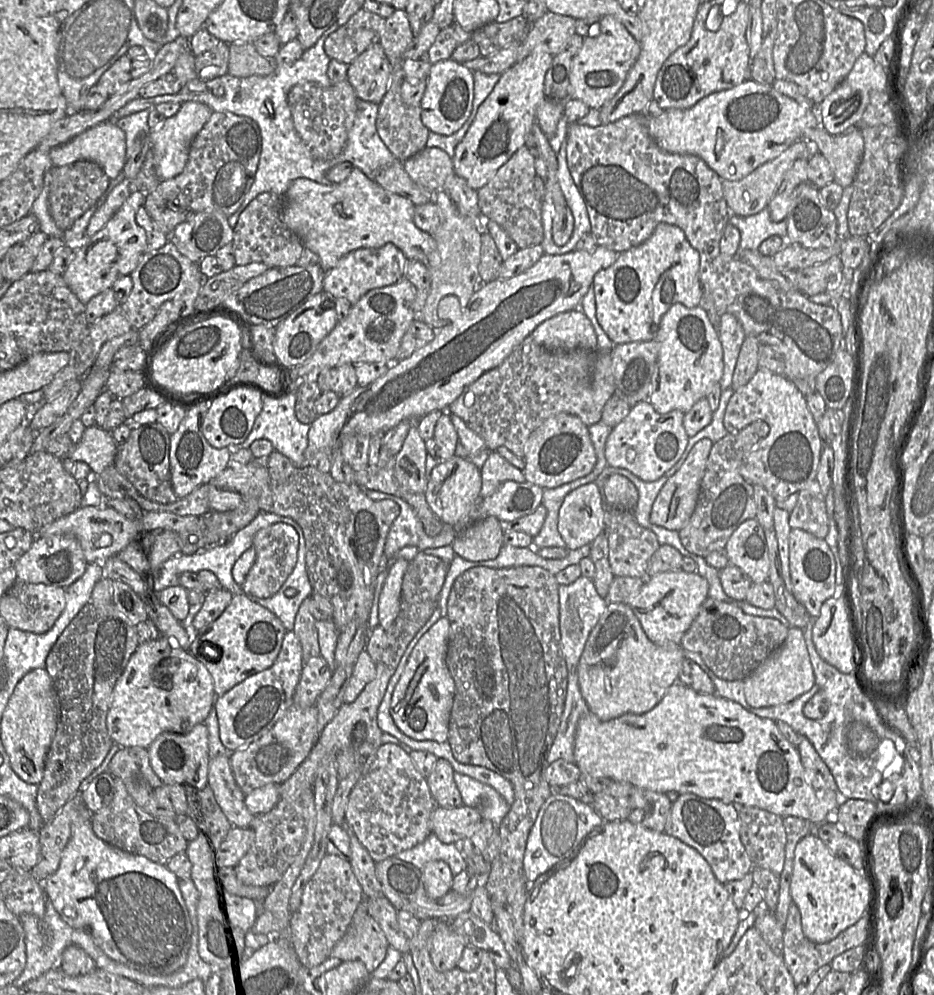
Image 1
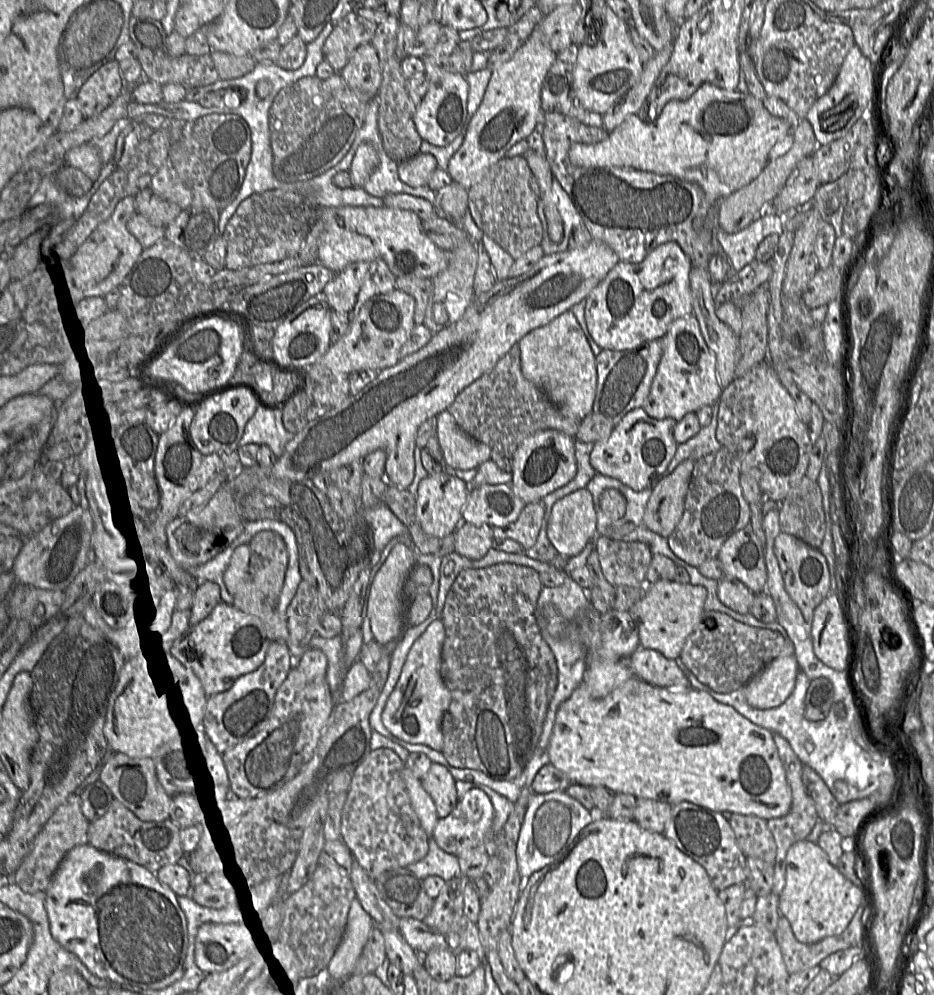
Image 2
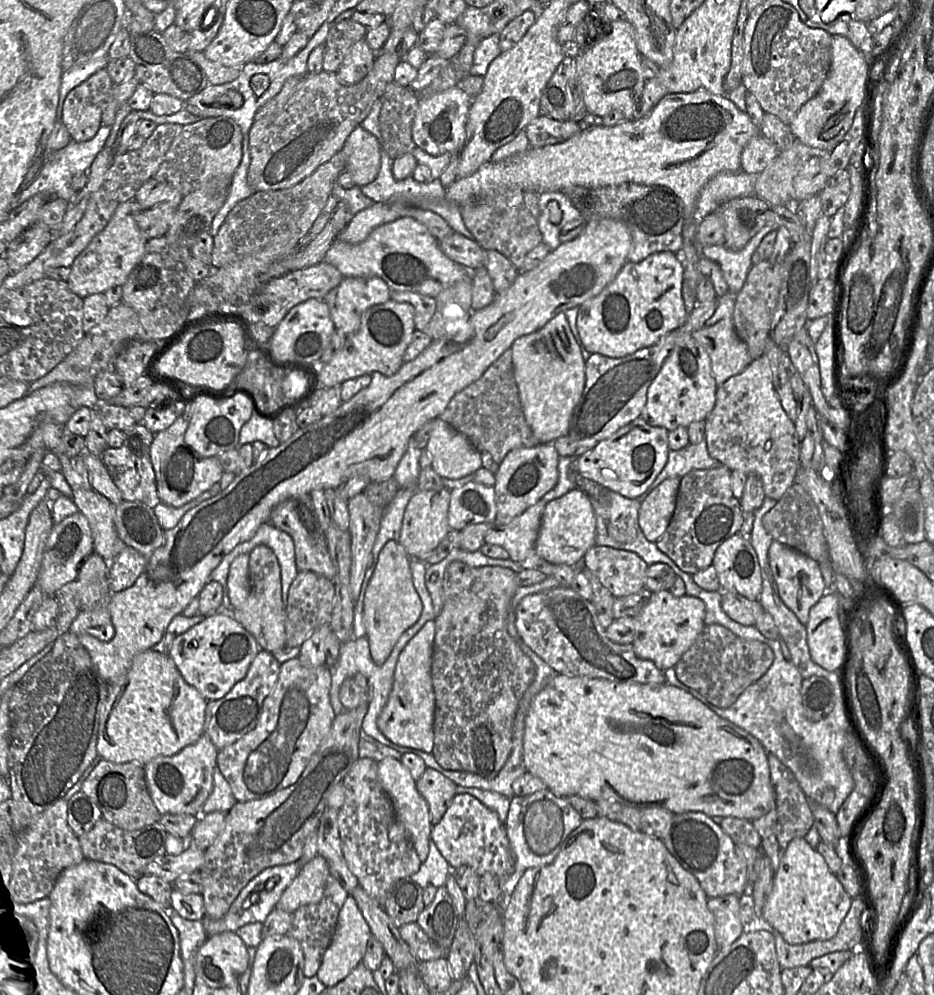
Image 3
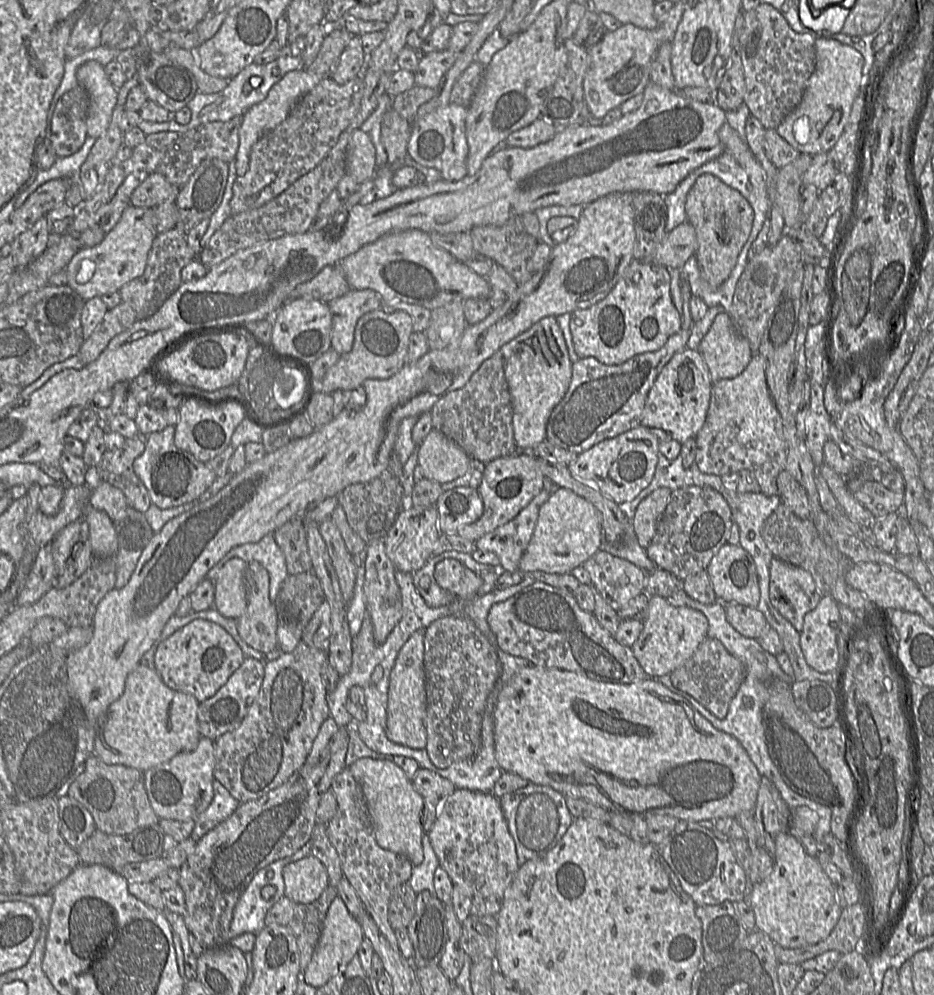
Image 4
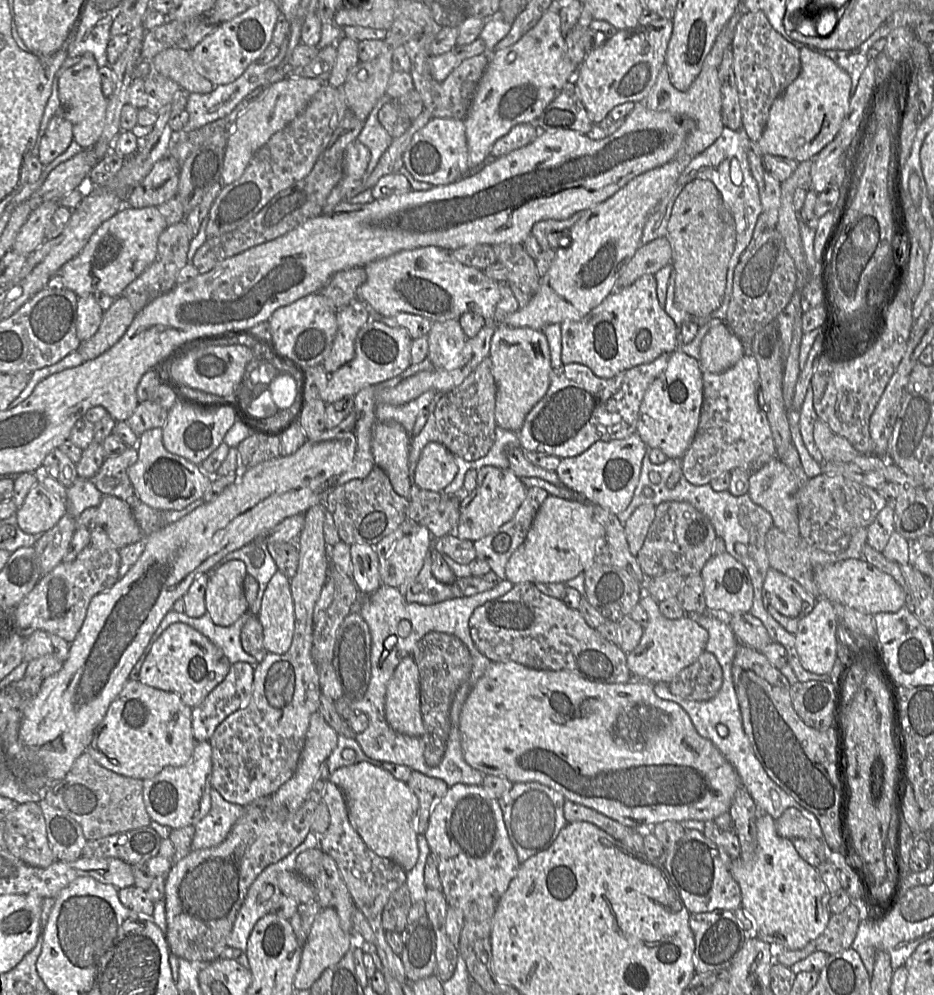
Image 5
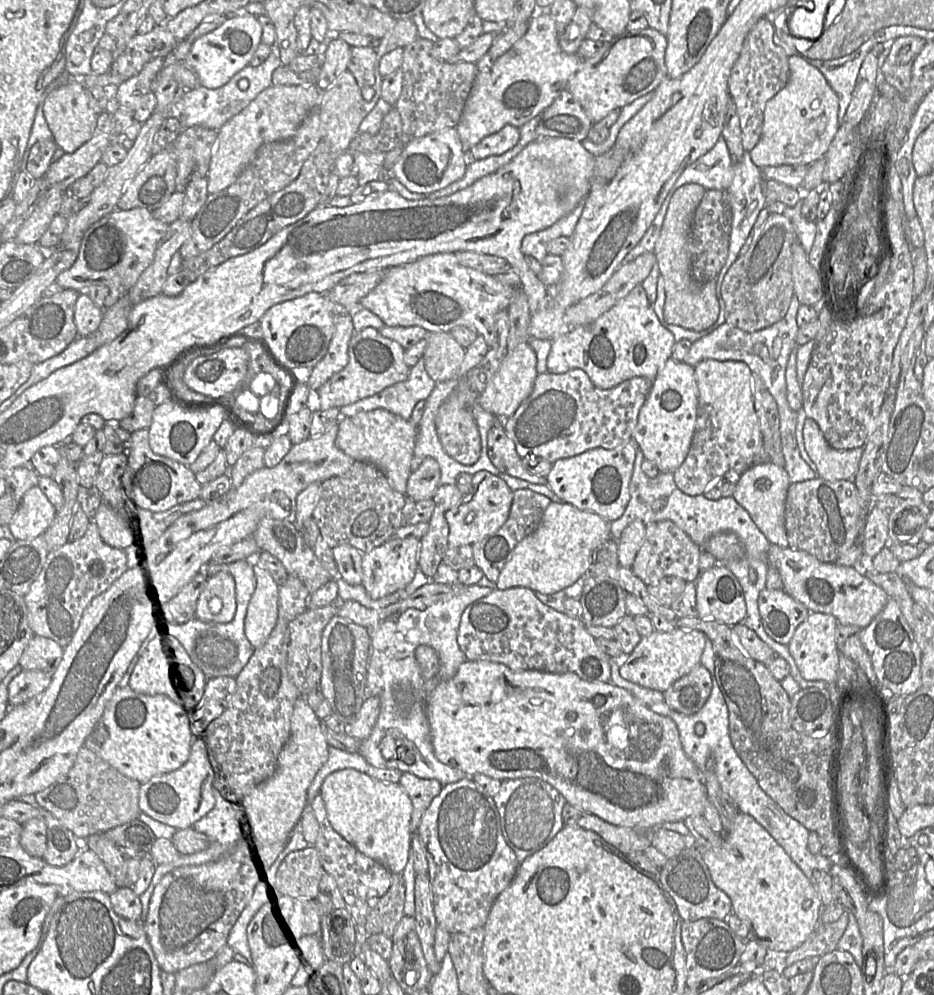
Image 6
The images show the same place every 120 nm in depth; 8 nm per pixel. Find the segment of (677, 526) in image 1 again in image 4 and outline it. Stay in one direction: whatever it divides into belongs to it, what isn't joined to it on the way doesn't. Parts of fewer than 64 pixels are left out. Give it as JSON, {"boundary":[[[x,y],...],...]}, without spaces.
{"boundary":[[[666,487],[654,490],[636,507],[632,518],[633,528],[639,545],[646,549],[655,535],[672,491]]]}

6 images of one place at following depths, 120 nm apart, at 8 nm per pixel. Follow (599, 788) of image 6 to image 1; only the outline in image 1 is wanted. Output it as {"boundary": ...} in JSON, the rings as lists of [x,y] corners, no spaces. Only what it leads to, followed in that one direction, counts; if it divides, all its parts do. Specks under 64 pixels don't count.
{"boundary":[[[675,682],[662,699],[644,714],[624,714],[603,721],[591,711],[580,718],[574,741],[574,762],[581,772],[624,781],[634,788],[659,793],[675,791],[706,799],[718,799],[736,806],[757,807],[781,817],[796,816],[820,825],[831,819],[844,798],[834,790],[815,790],[801,763],[799,751],[778,730],[776,722],[760,718],[738,703],[701,694]]]}

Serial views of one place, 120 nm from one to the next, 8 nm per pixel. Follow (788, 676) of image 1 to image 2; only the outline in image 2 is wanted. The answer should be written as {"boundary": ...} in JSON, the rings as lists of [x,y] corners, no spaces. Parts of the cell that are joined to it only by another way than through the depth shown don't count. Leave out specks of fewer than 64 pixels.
{"boundary":[[[784,637],[780,656],[744,686],[747,703],[757,709],[770,709],[781,705],[793,691],[798,671],[793,644]]]}

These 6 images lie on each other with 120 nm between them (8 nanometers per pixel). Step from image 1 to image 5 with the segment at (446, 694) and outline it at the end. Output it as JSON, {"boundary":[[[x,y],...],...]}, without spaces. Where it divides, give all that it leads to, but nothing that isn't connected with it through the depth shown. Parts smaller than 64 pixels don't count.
{"boundary":[[[406,656],[387,684],[385,717],[399,734],[421,737],[424,734],[420,710],[419,671],[413,656]]]}

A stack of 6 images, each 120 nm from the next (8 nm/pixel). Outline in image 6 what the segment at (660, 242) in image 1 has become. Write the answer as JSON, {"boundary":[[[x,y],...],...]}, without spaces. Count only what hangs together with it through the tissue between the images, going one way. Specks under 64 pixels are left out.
{"boundary":[[[639,284],[591,324],[566,329],[553,339],[547,357],[547,372],[561,374],[578,368],[583,370],[592,383],[600,389],[613,388],[623,381],[637,376],[654,381],[660,369],[671,357],[675,343],[674,335],[661,324],[642,284]]]}

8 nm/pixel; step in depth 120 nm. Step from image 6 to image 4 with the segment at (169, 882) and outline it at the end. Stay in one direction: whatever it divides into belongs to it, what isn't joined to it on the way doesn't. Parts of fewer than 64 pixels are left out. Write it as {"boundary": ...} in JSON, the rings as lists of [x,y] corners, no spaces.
{"boundary":[[[341,727],[332,736],[319,762],[311,770],[299,770],[280,787],[260,798],[241,803],[232,815],[197,842],[193,853],[179,868],[179,886],[184,892],[186,905],[183,918],[195,956],[229,943],[229,928],[234,908],[255,874],[277,860],[292,856],[309,841],[312,829],[318,823],[316,811],[321,797],[331,788],[335,776],[346,768],[348,745],[347,729]]]}

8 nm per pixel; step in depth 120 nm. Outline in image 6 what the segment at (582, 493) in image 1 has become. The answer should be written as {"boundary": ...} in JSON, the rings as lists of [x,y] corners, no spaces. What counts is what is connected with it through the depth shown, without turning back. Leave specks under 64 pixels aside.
{"boundary":[[[550,501],[536,529],[510,554],[496,582],[496,590],[524,587],[546,595],[565,590],[587,574],[593,552],[610,538],[610,522],[600,515],[565,502]]]}

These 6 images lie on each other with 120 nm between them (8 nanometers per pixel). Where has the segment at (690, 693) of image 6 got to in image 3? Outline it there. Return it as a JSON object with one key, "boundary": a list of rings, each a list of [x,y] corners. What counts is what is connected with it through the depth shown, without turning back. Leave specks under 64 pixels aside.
{"boundary":[[[719,624],[704,625],[691,647],[674,666],[677,679],[698,691],[718,708],[730,707],[739,695],[757,681],[774,660],[772,649],[756,640],[745,640]]]}

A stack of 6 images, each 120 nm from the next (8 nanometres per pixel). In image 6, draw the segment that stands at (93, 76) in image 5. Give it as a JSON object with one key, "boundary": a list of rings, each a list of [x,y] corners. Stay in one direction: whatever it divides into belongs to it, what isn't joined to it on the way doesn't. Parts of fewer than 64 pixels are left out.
{"boundary":[[[74,79],[54,89],[47,96],[43,114],[57,148],[65,153],[76,151],[92,137],[98,118],[98,114],[89,105],[88,90]]]}

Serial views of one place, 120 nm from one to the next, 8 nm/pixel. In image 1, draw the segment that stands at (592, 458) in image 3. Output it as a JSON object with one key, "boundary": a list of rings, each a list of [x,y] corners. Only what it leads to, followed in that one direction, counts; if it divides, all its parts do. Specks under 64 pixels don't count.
{"boundary":[[[649,401],[637,403],[624,420],[612,428],[606,440],[608,466],[626,469],[645,482],[658,480],[680,459],[688,444],[683,419],[684,413],[679,410],[659,414]]]}

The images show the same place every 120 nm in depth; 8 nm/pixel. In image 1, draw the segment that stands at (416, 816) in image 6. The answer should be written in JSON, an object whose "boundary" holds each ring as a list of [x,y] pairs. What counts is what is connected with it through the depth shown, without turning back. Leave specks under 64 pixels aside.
{"boundary":[[[438,759],[426,778],[436,806],[451,809],[463,805],[461,793],[454,780],[454,769],[445,759]]]}

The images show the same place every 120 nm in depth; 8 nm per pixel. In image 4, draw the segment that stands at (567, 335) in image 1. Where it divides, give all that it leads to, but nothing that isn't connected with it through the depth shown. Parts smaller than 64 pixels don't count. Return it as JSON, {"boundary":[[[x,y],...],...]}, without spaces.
{"boundary":[[[548,316],[504,344],[500,351],[503,354],[504,373],[511,395],[514,439],[519,450],[531,451],[535,445],[546,441],[546,425],[549,416],[568,390],[572,376],[572,362],[568,348],[556,317]]]}

